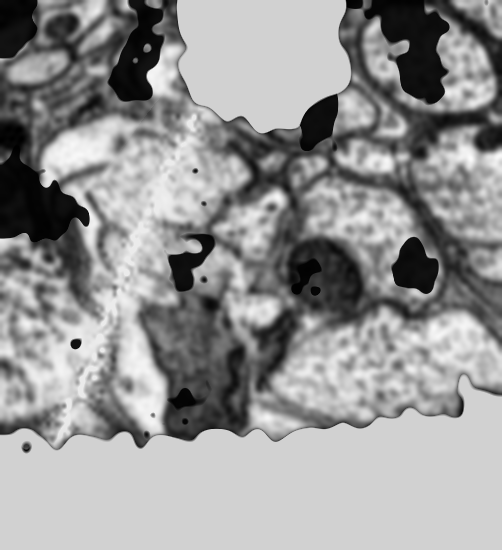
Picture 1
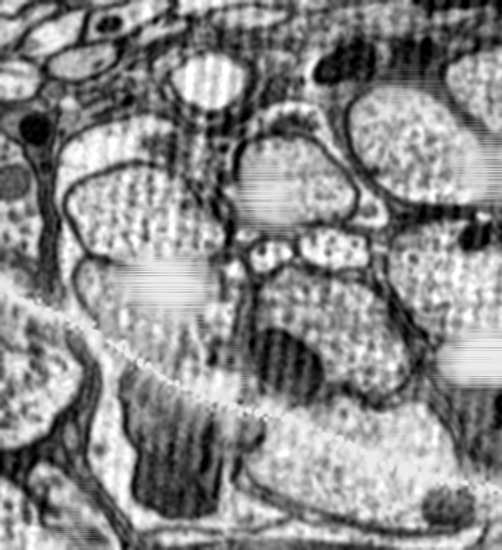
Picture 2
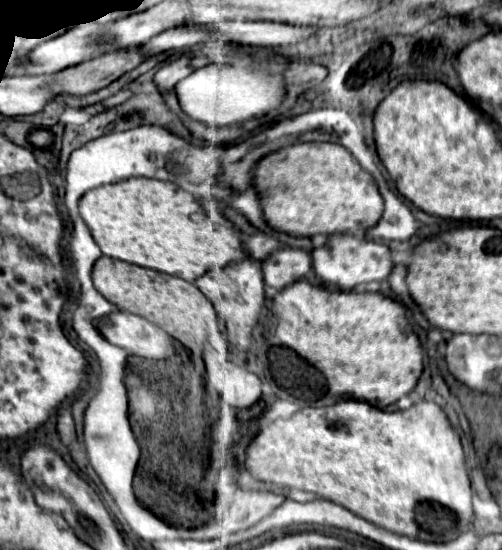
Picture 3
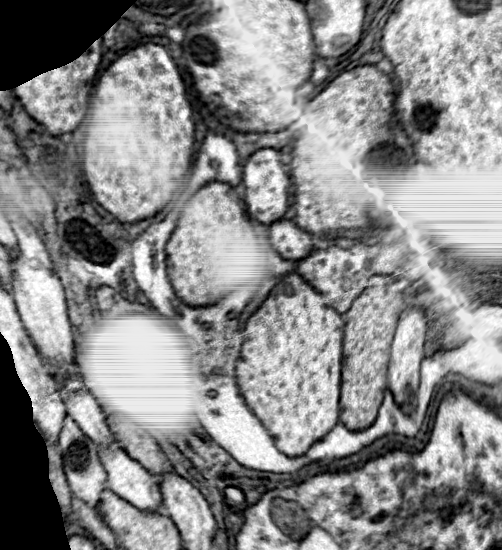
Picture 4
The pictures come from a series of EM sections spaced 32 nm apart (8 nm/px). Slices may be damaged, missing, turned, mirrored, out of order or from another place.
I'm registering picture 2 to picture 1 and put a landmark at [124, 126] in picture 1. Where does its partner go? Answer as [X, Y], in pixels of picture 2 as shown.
[153, 125]

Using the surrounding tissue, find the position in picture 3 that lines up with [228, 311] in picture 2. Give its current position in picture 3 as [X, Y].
[243, 315]

